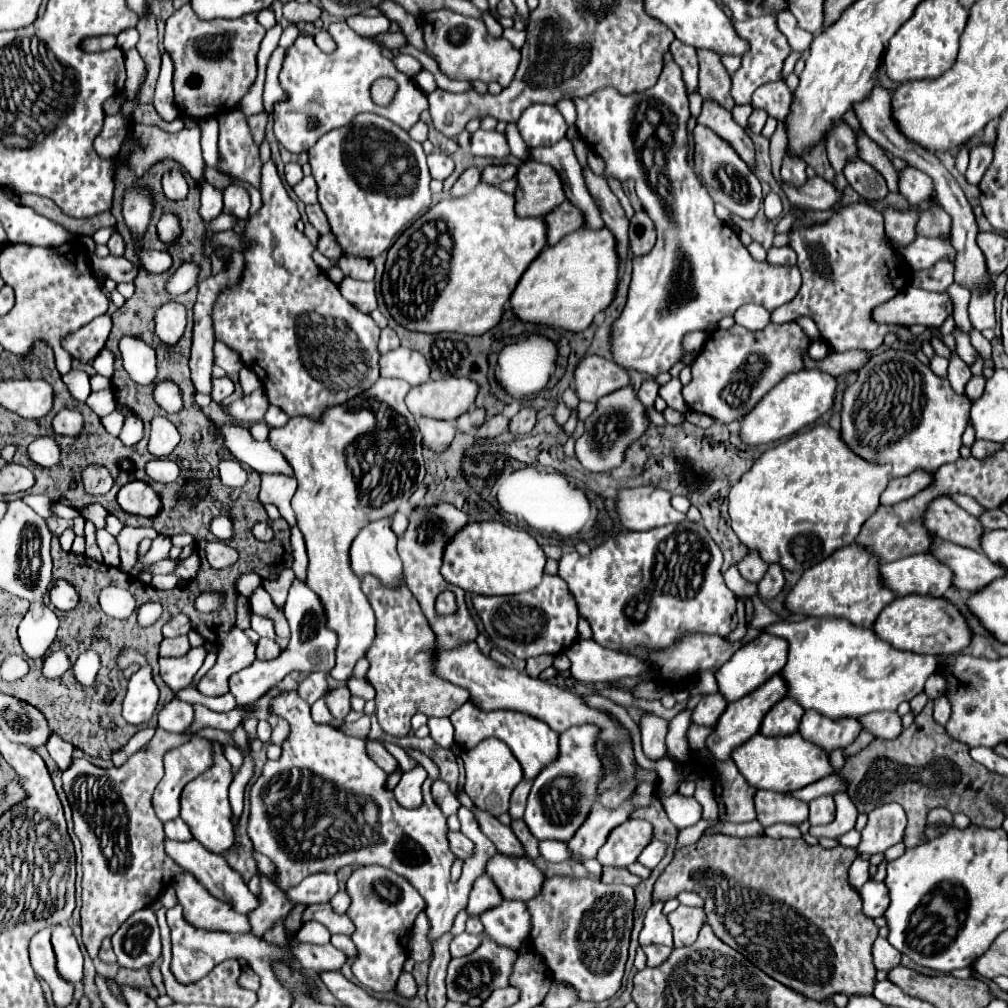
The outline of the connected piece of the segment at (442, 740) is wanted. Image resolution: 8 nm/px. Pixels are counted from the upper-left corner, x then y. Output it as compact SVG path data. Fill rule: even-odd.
M430 717L428 719L428 727L430 727L430 737L442 745L442 747L452 747L454 745L454 727L450 723L450 719L440 719L440 717Z

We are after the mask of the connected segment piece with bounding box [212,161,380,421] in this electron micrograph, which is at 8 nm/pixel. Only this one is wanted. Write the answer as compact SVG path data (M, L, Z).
M272 161L262 165L260 193L264 205L258 215L246 223L244 231L248 241L252 241L252 249L246 257L248 267L244 269L244 281L240 281L236 289L222 293L220 301L216 301L216 313L212 313L212 319L216 321L216 339L240 353L244 365L262 381L272 405L280 407L288 417L310 417L320 421L328 407L354 399L378 381L380 353L376 343L380 337L380 327L370 315L348 303L340 295L338 285L334 285L312 261L314 245L296 229L300 213L284 189Z

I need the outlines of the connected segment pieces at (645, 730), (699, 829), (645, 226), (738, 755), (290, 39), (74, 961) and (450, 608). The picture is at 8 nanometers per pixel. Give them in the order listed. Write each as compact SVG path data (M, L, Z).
M644 713L640 717L642 751L648 759L658 761L666 755L666 733L668 733L668 719L658 717L654 713Z
M701 819L696 824L680 830L677 837L675 851L676 849L681 849L682 847L696 843L707 829L714 827L716 824L717 822Z
M644 211L634 213L634 217L630 219L629 237L632 251L638 257L646 255L654 247L657 237L655 226L652 225L650 217Z
M758 733L752 739L748 739L744 745L736 747L732 751L732 759L738 765L740 773L746 777L746 781L756 789L796 791L834 773L828 751L820 749L816 743L806 741L800 733L792 733L784 737L766 737Z
M290 25L288 29L284 29L284 33L282 33L282 37L280 37L280 47L288 49L288 47L296 41L298 35L300 35L300 31L296 29L296 25Z
M64 925L52 927L52 947L56 955L56 971L60 977L68 977L70 983L82 979L82 953L72 929Z
M450 591L440 593L440 597L436 599L436 611L438 611L438 615L450 615L456 611L456 601Z

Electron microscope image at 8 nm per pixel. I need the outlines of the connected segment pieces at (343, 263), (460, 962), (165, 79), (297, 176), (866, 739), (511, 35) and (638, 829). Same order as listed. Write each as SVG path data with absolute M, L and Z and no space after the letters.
M342 255L338 261L338 267L346 273L350 273L356 279L374 279L374 263L364 257L354 257L354 255Z
M484 937L482 945L460 959L450 959L448 963L448 975L446 975L446 997L450 1001L458 1001L458 1003L466 1003L472 997L472 989L480 989L480 987L488 987L490 991L506 987L508 985L508 975L512 971L512 965L516 961L516 953L506 949L506 947L498 947L492 939Z
M164 53L160 79L156 85L156 95L154 95L154 107L164 121L174 121L178 117L178 109L172 101L172 71L174 71L172 57L168 53Z
M288 163L284 167L284 175L286 175L286 181L288 185L296 185L300 179L302 179L302 169L298 163Z
M862 731L860 733L860 737L852 743L852 745L848 745L848 749L846 749L846 755L852 755L852 753L858 753L862 747L866 747L870 741L874 739L874 735L870 733L870 731Z
M504 29L504 39L508 39L516 49L522 49L526 41L526 31L516 31L516 29Z
M628 819L610 831L596 859L600 861L600 865L628 867L638 859L638 855L650 841L652 825L644 819Z

